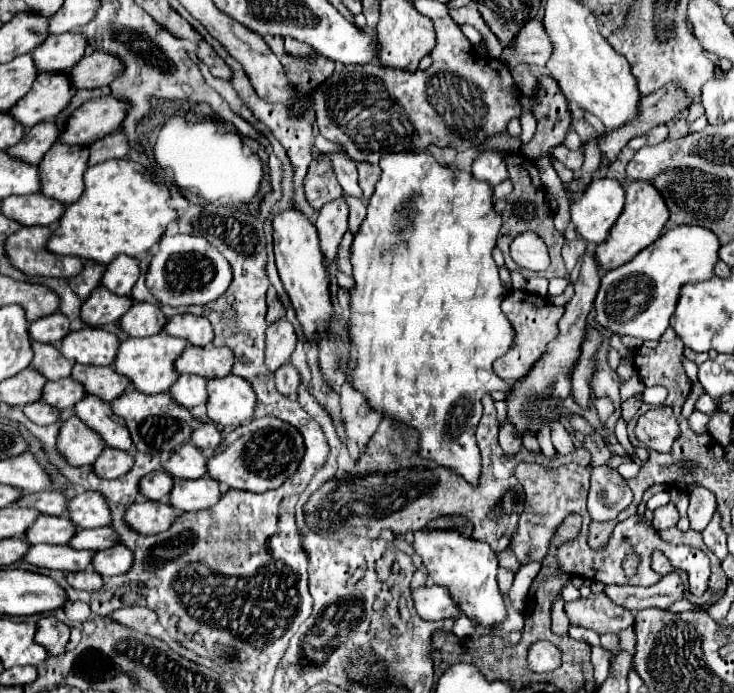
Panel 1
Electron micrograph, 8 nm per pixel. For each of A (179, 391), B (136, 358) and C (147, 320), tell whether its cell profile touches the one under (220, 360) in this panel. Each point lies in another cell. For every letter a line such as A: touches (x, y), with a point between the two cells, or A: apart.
A: touches (195, 374)
B: touches (177, 358)
C: apart

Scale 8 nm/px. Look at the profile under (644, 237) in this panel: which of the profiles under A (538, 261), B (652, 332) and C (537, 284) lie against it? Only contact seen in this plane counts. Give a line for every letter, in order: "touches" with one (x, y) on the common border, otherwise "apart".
A: apart
B: touches (635, 254)
C: apart

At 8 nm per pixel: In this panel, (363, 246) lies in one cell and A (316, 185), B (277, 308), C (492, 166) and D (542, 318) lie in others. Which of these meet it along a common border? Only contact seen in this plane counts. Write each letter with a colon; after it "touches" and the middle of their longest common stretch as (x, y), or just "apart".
A: apart
B: apart
C: touches (481, 180)
D: touches (509, 346)

